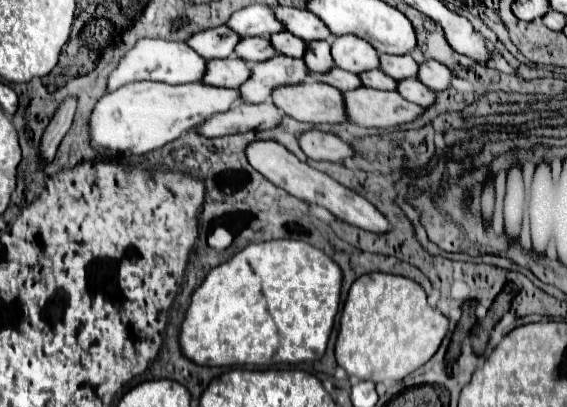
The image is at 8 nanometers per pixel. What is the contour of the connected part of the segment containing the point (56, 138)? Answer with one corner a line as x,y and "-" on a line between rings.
66,98
66,100
60,104
60,108
58,108
54,120
50,122
50,126
46,128
44,138
42,138
42,154
40,154
40,156
42,156
44,160
50,160
50,158
56,154
56,148
58,148
60,140
64,138
64,134
68,132
70,124
72,124
74,110
76,110
76,100
72,100
72,98

